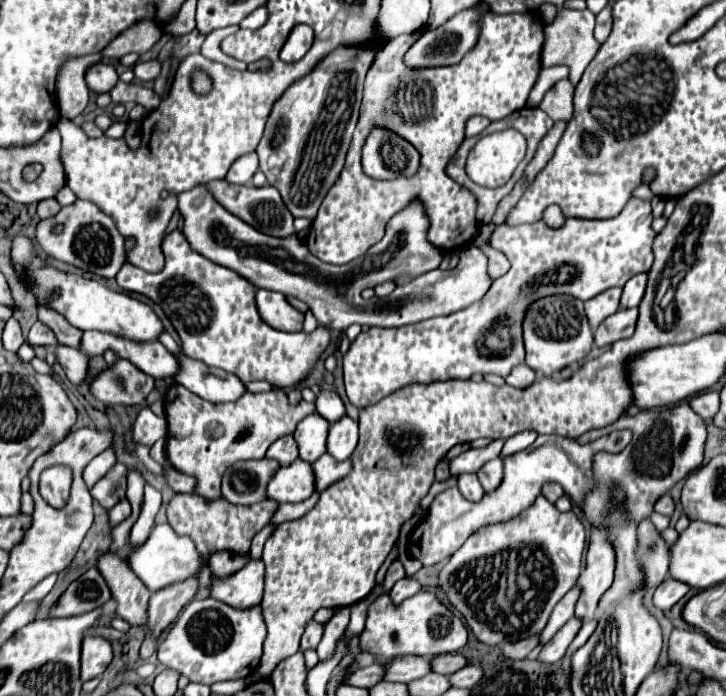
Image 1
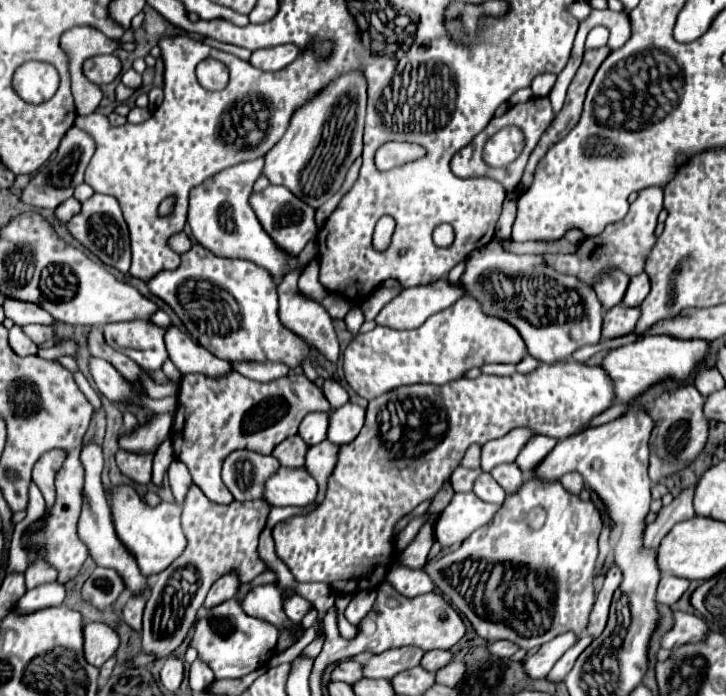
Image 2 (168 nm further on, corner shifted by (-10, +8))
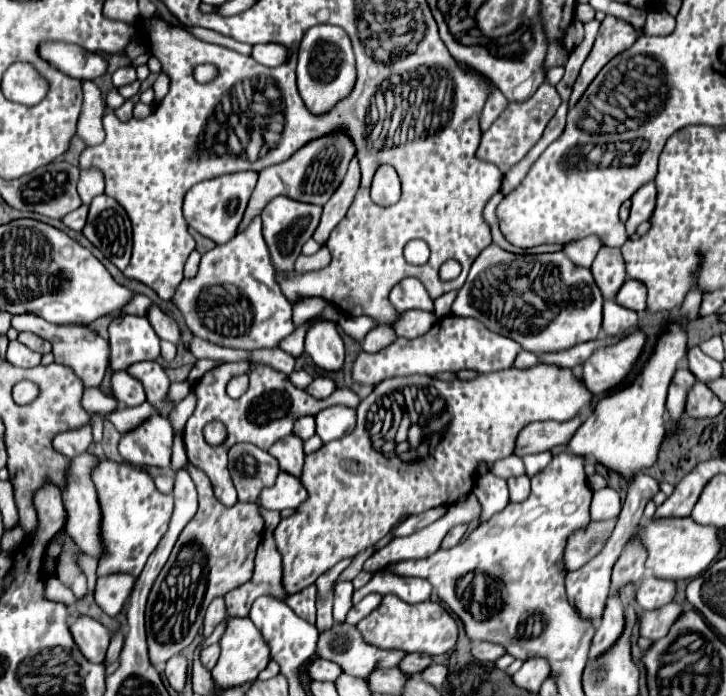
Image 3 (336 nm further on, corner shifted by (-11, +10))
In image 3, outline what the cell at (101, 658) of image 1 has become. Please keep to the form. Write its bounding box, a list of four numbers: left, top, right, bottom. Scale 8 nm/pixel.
[71,617,111,663]

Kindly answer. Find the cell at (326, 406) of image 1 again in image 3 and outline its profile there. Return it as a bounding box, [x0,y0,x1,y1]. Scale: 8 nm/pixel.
[307,377,335,399]

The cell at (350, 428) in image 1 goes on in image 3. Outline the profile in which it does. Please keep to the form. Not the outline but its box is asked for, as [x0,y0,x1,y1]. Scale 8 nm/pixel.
[315,405,355,443]

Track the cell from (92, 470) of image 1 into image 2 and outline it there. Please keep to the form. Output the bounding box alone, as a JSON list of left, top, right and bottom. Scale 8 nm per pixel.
[78,445,148,595]

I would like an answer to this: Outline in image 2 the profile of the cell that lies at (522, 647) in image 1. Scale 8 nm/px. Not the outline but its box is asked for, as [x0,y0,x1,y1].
[488,641,518,659]

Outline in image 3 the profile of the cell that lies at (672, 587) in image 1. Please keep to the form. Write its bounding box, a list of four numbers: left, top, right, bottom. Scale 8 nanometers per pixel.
[637,577,675,609]

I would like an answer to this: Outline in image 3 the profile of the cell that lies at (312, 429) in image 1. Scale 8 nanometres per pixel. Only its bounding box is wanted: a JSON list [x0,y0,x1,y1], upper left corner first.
[293,417,315,439]

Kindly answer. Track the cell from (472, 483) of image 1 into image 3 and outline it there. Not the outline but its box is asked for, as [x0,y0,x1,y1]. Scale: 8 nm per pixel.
[473,473,509,521]

